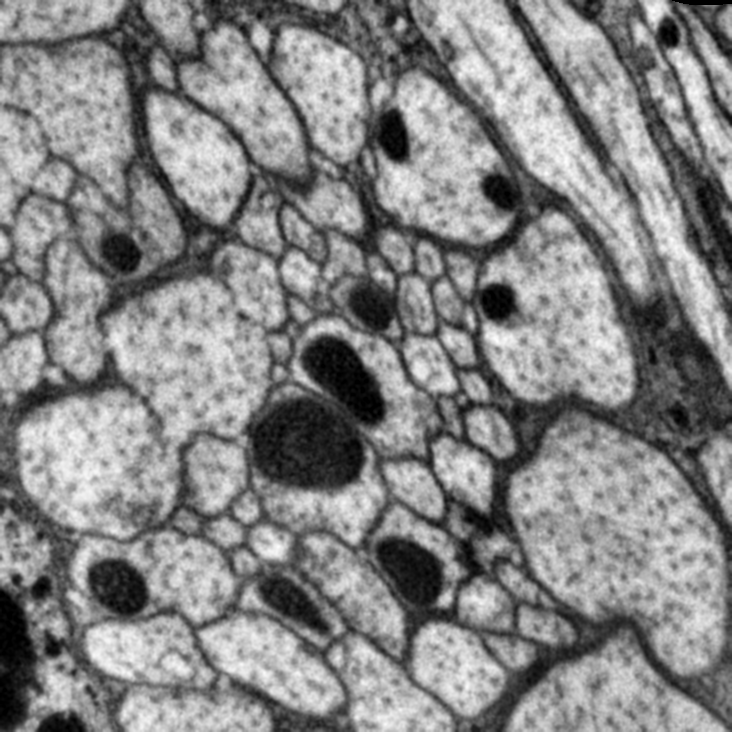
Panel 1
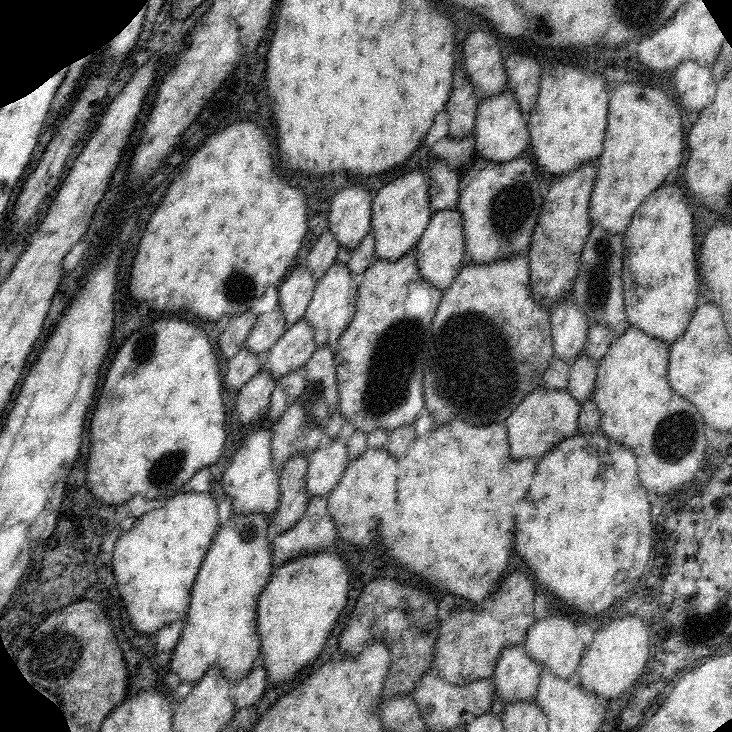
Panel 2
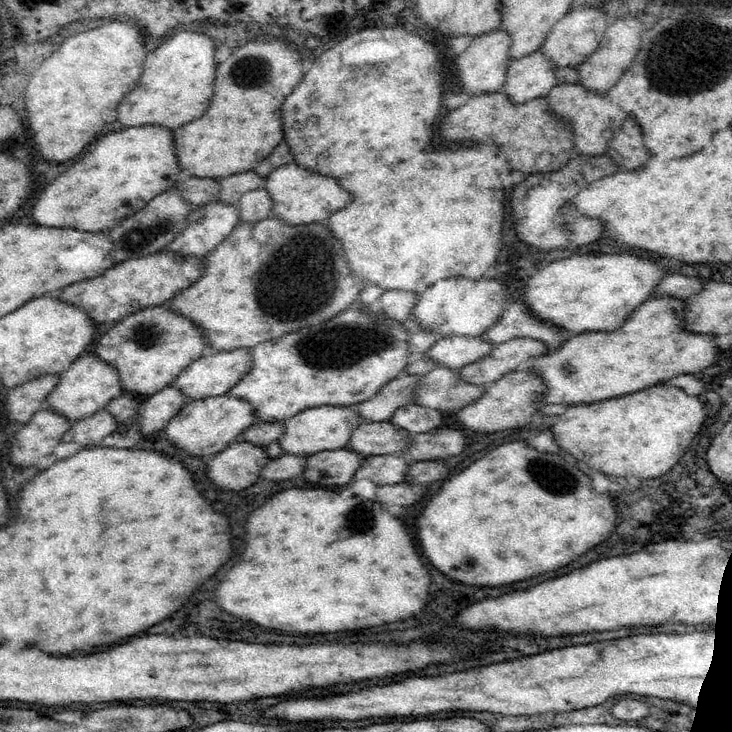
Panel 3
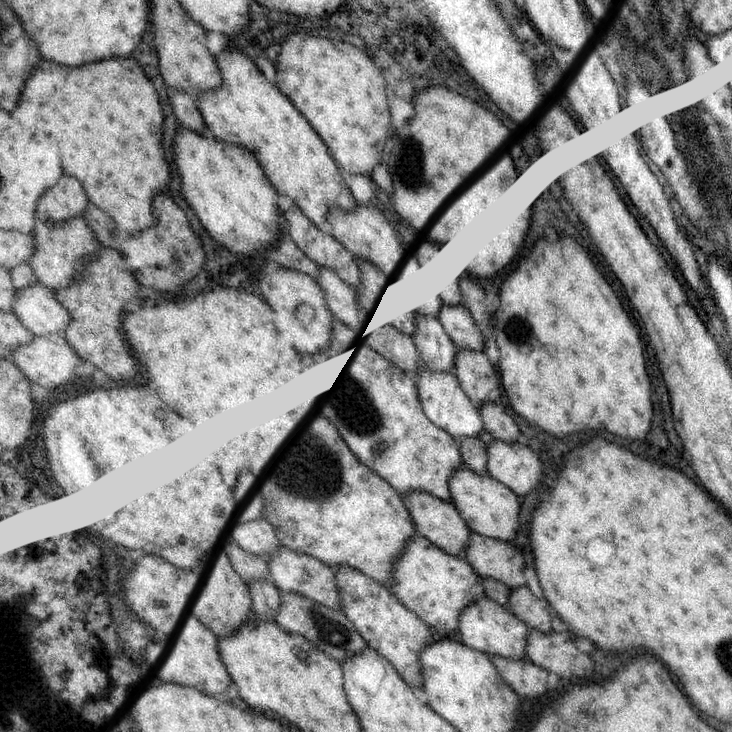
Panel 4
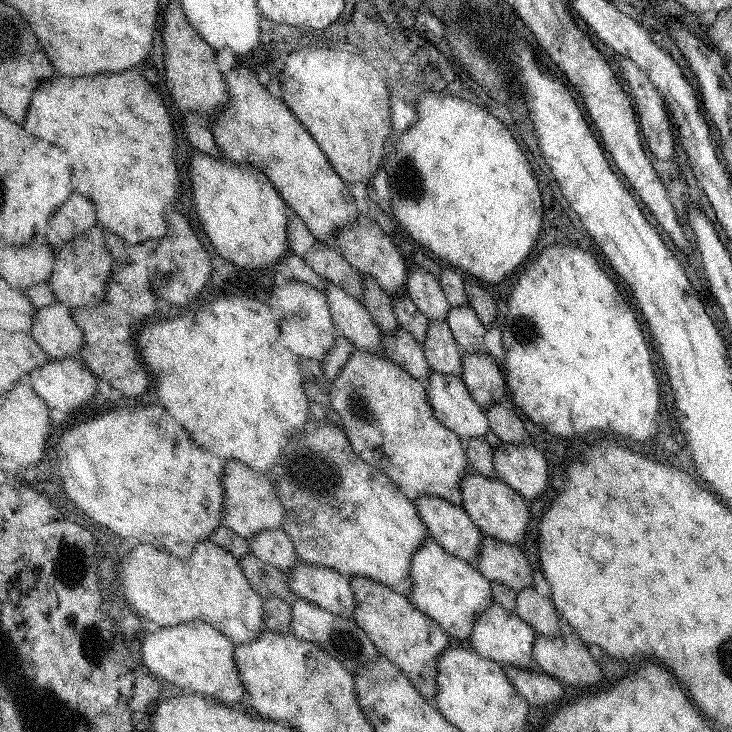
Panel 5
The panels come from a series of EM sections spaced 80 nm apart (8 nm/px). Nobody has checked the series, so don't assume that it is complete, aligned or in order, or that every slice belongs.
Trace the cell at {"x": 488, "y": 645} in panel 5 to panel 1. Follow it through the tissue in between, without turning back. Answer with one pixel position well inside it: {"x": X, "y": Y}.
{"x": 482, "y": 603}

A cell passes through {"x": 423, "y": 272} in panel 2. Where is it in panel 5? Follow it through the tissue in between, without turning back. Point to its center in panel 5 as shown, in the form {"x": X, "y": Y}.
{"x": 448, "y": 524}

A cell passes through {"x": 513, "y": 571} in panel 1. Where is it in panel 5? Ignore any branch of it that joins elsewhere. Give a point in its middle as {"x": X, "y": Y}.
{"x": 538, "y": 612}

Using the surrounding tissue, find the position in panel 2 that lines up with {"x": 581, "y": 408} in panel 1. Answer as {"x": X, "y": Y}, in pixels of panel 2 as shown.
{"x": 275, "y": 169}

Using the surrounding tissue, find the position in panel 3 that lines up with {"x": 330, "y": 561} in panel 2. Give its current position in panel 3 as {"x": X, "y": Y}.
{"x": 549, "y": 288}

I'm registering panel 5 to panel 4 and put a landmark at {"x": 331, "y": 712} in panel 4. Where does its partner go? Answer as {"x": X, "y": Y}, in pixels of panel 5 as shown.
{"x": 336, "y": 712}

